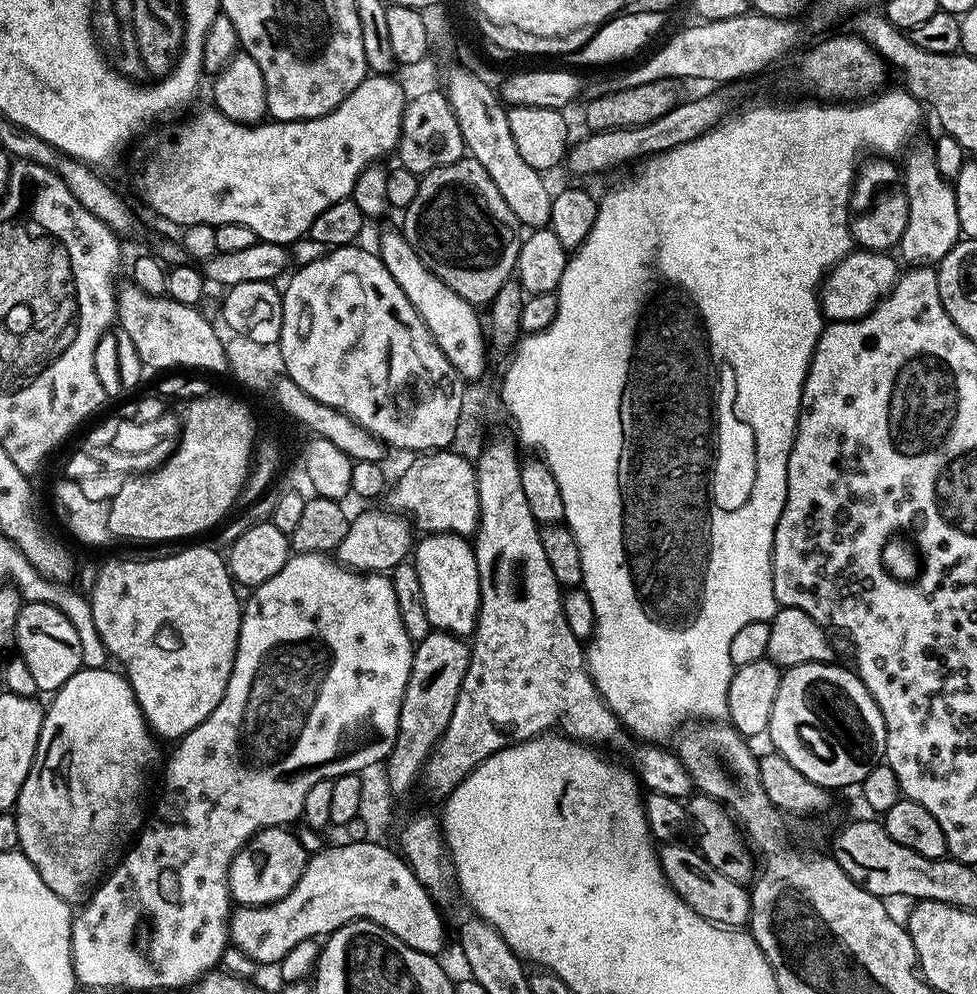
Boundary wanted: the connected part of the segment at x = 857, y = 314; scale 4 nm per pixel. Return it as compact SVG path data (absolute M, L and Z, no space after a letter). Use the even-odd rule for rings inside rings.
M863 250L849 252L833 266L820 286L820 311L824 313L825 321L861 320L868 316L884 297L891 294L901 275L902 268L895 255Z

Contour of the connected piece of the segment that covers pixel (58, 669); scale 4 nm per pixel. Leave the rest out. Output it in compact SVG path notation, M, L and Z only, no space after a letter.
M42 602L25 603L18 614L16 652L34 677L37 693L56 692L82 666L82 647L77 631L62 610Z

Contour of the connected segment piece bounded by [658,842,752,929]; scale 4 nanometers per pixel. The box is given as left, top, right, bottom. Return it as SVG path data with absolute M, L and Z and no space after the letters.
M668 842L659 849L658 855L664 877L670 882L673 890L682 898L682 902L689 904L698 915L706 918L712 924L719 924L725 928L743 929L747 925L748 915L752 912L752 897L745 885L734 882L730 878L726 878L726 874L714 870L714 866L710 866L710 862L706 862L706 858L695 847L683 848L680 842Z

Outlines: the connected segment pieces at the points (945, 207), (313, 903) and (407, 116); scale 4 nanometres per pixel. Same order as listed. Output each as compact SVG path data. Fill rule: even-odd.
M928 143L921 148L915 148L913 147L903 157L905 160L904 164L902 163L904 193L908 199L908 217L906 230L898 245L898 256L908 266L936 266L942 258L946 258L946 254L950 254L957 240L961 239L958 206L954 203L952 184L938 174L933 145Z
M360 838L360 840L352 840L349 844L336 844L333 848L324 846L320 851L311 853L308 857L308 864L302 870L302 878L298 878L298 882L294 886L294 890L290 890L290 894L286 894L286 898L282 898L273 904L258 904L255 906L240 906L233 911L228 921L228 935L231 943L236 944L236 948L240 952L245 952L252 960L257 960L260 964L279 965L282 958L286 958L286 954L290 954L290 950L294 950L294 946L298 946L298 942L306 942L307 940L316 940L317 938L327 938L332 933L337 932L342 926L346 926L355 920L369 920L378 926L382 926L386 930L390 930L390 934L394 934L402 942L406 942L406 946L410 946L414 950L418 950L427 956L439 957L440 951L444 948L444 920L440 917L437 901L433 900L431 892L422 886L422 882L418 882L418 878L412 872L412 867L408 865L407 860L400 855L399 851L387 848L386 843L377 842L375 839Z
M443 91L420 92L413 100L411 97L405 103L398 145L399 156L399 167L417 174L465 159L466 149L462 130L459 129L458 118L455 117L454 110Z

